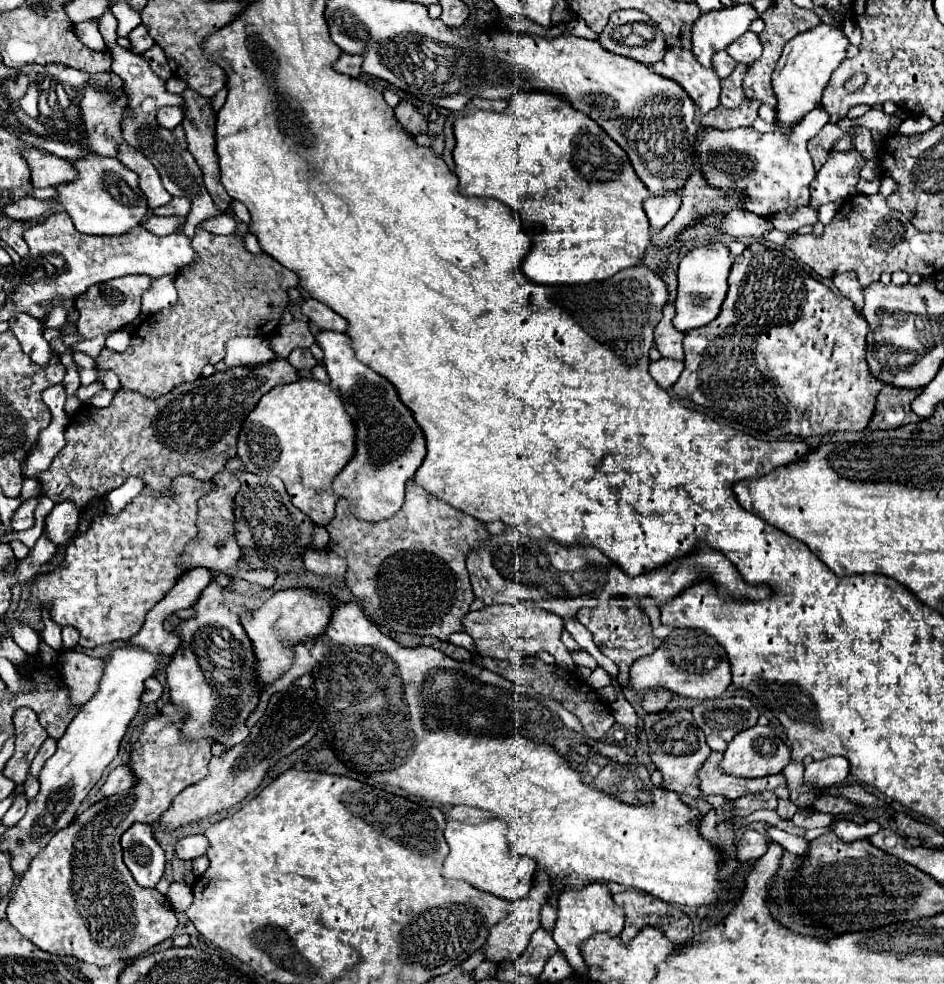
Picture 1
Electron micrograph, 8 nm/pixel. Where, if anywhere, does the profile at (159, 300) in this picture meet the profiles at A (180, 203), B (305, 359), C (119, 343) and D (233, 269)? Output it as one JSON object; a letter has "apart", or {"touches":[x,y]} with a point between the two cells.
{"A":"apart","B":"apart","C":"apart","D":{"touches":[171,306]}}

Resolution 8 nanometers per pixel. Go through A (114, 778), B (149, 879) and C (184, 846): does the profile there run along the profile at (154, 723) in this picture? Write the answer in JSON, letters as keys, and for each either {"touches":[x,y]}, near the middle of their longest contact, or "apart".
{"A":{"touches":[127,788]},"B":{"touches":[123,858]},"C":"apart"}

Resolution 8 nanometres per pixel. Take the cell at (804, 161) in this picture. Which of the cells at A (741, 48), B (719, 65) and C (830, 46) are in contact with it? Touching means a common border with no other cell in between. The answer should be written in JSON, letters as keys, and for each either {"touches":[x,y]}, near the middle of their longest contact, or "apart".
{"A":"apart","B":"apart","C":{"touches":[805,115]}}

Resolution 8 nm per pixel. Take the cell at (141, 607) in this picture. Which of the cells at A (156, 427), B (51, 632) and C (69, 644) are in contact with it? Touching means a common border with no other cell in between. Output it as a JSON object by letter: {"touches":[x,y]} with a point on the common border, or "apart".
{"A":{"touches":[178,476]},"B":{"touches":[50,616]},"C":{"touches":[76,630]}}

